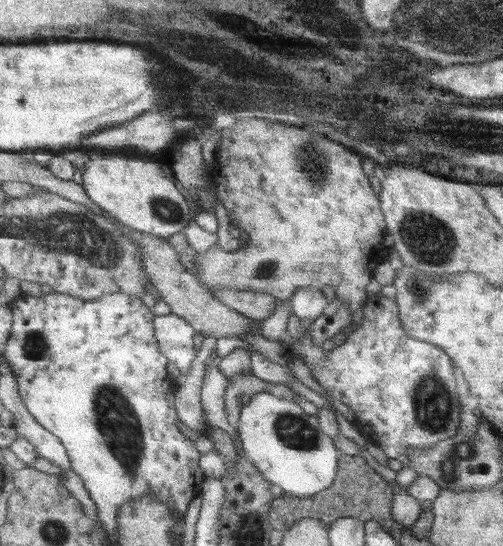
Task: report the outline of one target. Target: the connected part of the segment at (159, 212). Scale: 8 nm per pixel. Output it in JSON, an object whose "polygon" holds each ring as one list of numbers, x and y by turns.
{"polygon":[[97,156,86,163,83,172,88,194,106,212,136,230,163,239,172,238,194,221,196,207,189,196,184,196,168,175,166,164,154,157]]}

